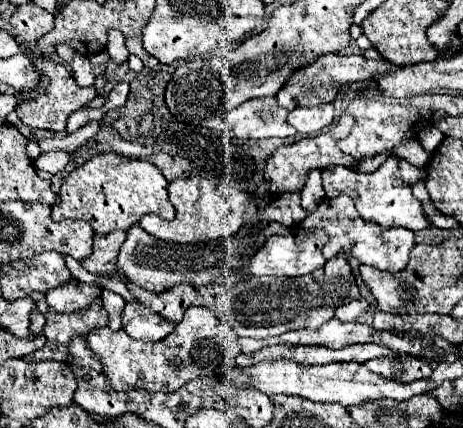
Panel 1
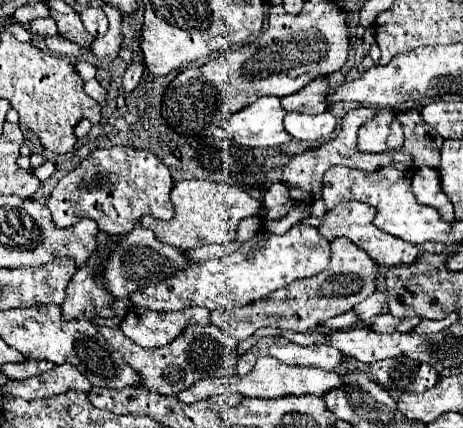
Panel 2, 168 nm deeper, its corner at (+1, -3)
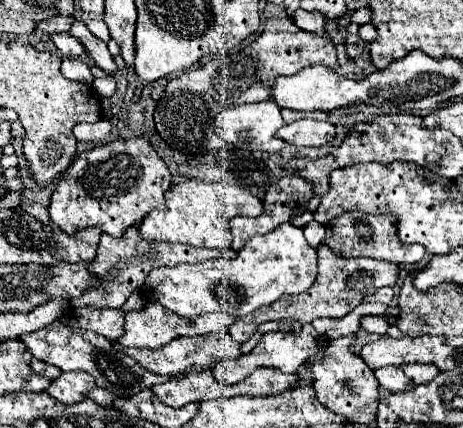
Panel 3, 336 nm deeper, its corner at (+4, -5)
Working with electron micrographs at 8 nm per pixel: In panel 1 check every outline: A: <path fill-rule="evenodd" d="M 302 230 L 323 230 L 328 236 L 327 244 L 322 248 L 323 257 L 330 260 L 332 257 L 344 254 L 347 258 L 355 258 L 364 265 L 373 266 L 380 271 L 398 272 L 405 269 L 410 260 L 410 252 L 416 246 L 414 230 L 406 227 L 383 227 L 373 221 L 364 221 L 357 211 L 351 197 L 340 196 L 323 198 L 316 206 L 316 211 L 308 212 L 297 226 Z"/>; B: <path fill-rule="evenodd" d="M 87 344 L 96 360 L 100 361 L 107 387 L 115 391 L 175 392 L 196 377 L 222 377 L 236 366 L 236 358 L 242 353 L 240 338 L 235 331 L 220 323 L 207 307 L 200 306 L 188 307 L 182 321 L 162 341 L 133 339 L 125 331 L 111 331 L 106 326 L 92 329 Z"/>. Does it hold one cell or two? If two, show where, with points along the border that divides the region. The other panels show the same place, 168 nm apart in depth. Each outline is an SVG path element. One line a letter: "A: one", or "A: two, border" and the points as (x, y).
A: one
B: one

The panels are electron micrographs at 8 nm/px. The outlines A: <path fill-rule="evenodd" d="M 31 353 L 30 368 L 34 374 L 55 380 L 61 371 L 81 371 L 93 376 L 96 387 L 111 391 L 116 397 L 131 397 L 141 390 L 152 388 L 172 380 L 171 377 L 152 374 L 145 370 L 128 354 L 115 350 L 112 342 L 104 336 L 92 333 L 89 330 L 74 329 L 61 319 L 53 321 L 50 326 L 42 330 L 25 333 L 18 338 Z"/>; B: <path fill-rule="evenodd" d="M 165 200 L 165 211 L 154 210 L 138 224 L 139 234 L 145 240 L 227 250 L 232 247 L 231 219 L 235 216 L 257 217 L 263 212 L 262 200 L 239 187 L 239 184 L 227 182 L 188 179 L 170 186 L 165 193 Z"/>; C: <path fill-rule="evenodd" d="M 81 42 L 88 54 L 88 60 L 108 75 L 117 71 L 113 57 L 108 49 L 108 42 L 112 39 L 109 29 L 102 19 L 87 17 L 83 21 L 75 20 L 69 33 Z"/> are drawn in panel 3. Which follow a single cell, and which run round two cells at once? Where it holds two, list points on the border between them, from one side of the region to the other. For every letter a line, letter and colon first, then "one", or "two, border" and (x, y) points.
A: two, border (33, 359), (36, 358), (43, 362), (51, 363), (61, 370)
B: one
C: two, border (85, 19), (86, 27), (107, 43)

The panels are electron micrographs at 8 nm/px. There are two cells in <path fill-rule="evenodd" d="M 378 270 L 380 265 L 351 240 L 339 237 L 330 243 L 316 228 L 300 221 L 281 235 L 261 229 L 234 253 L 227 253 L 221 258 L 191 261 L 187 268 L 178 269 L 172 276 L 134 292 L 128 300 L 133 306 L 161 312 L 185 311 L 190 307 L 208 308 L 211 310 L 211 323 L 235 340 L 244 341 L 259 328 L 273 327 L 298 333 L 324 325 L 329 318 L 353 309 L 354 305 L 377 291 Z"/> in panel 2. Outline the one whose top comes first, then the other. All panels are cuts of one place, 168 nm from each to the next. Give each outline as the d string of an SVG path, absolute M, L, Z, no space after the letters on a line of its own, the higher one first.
M300 221L281 235L261 229L234 253L221 258L191 261L187 268L134 292L128 300L133 306L161 312L185 311L190 307L231 311L259 303L278 289L320 274L328 267L329 260L330 242L316 228Z
M339 237L330 243L328 267L310 279L297 280L285 288L272 292L259 303L240 307L231 311L213 310L210 321L218 328L238 341L244 341L259 328L286 329L303 332L319 324L324 325L329 318L334 318L362 302L377 291L378 270L380 265L371 256L358 248L346 237Z

